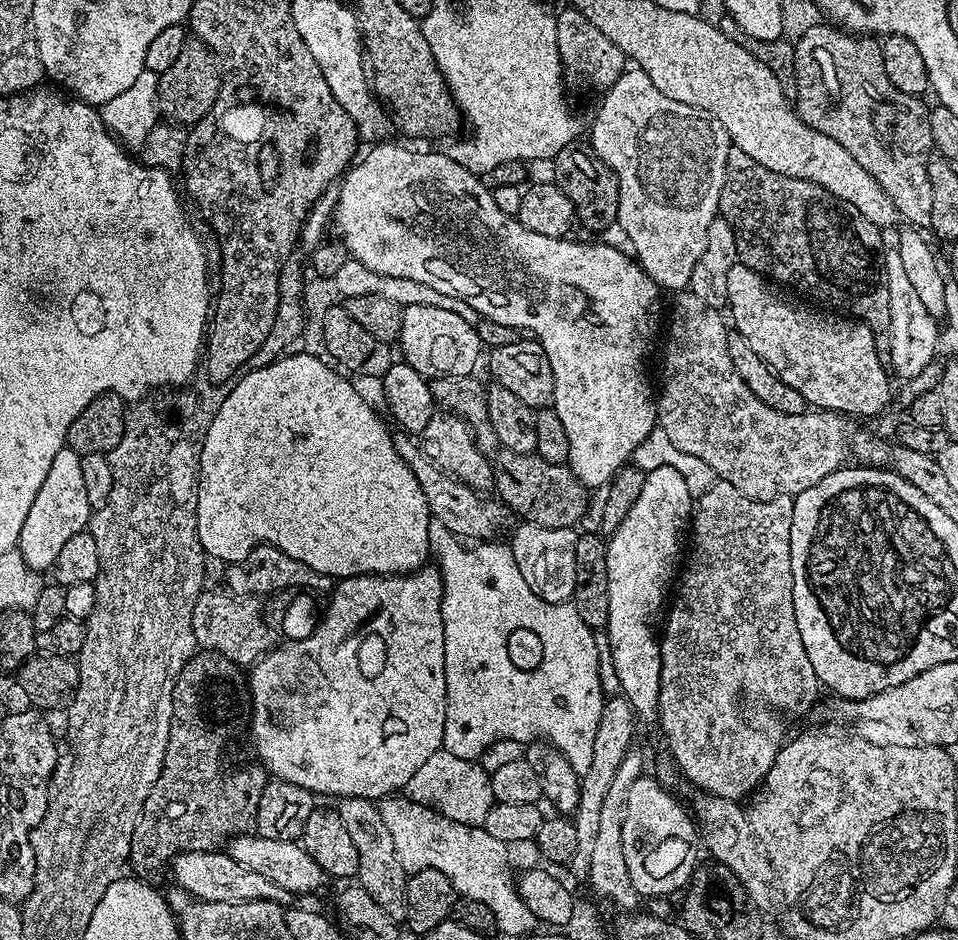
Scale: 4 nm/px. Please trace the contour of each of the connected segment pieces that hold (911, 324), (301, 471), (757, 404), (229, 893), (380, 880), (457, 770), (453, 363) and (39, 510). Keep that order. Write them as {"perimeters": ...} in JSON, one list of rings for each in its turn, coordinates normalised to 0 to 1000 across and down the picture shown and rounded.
{"perimeters":[[[[927,266],[922,269],[921,276],[929,309],[929,391],[945,406],[951,406],[963,395],[974,390],[973,382],[977,379],[977,365],[981,362],[981,353],[977,350],[979,340],[971,334],[971,330],[967,330],[950,296],[946,296],[946,287],[942,283],[938,270],[933,266]]],[[[313,374],[310,379],[296,377],[291,382],[273,390],[264,390],[248,404],[247,410],[232,428],[230,435],[219,450],[218,460],[210,479],[209,512],[207,513],[207,572],[214,588],[233,598],[246,599],[255,596],[269,579],[284,579],[290,585],[303,589],[303,594],[311,594],[311,598],[319,598],[329,609],[336,613],[358,615],[361,613],[383,613],[396,611],[411,613],[429,611],[444,603],[447,581],[447,555],[449,546],[447,535],[441,526],[441,517],[436,517],[436,509],[428,500],[426,493],[415,483],[410,461],[405,461],[403,452],[397,448],[391,433],[378,423],[371,407],[362,399],[354,400],[341,382],[333,383],[330,379],[320,379]]],[[[714,309],[709,312],[710,315],[707,317],[706,320],[701,323],[701,337],[696,337],[695,340],[695,349],[697,345],[697,363],[693,366],[693,410],[688,410],[687,413],[687,451],[688,454],[691,454],[695,457],[696,463],[698,464],[699,468],[704,470],[704,474],[708,477],[708,479],[715,481],[716,483],[723,484],[724,487],[731,487],[737,494],[744,497],[744,500],[747,502],[748,507],[753,511],[761,511],[764,515],[770,517],[772,521],[780,528],[784,529],[785,532],[807,532],[808,530],[812,530],[813,528],[825,528],[830,530],[833,526],[837,526],[837,521],[846,521],[846,517],[854,517],[854,513],[858,513],[858,509],[862,509],[864,505],[866,505],[867,502],[872,502],[874,498],[878,497],[882,493],[881,489],[881,447],[882,444],[878,441],[878,439],[875,438],[865,438],[863,436],[840,436],[837,437],[835,440],[820,440],[816,439],[811,435],[809,432],[807,432],[805,429],[802,430],[797,426],[792,426],[791,422],[788,421],[787,418],[785,418],[785,413],[783,410],[780,409],[779,405],[776,404],[775,401],[772,401],[772,396],[770,393],[768,393],[768,387],[766,384],[764,384],[764,372],[766,372],[765,367],[761,365],[760,362],[760,353],[761,353],[761,346],[758,344],[756,346],[756,340],[752,335],[754,335],[753,329],[749,328],[742,328],[732,319],[732,317],[729,317],[727,313],[719,309]]],[[[237,904],[220,906],[189,906],[178,916],[180,932],[185,944],[192,946],[208,957],[219,960],[240,960],[247,962],[254,957],[286,957],[289,962],[300,963],[303,950],[278,934],[278,930],[269,930],[269,926],[261,926],[253,921],[253,917],[244,917]]],[[[360,847],[354,852],[353,863],[357,874],[361,874],[361,883],[365,883],[365,893],[370,895],[370,901],[374,904],[374,926],[371,930],[371,935],[374,937],[375,944],[382,947],[382,951],[386,951],[386,955],[390,955],[390,960],[395,960],[395,964],[399,964],[399,968],[404,974],[418,977],[426,969],[426,961],[424,960],[424,943],[426,941],[427,929],[423,928],[420,917],[415,917],[415,904],[411,904],[411,891],[407,891],[407,883],[403,883],[403,874],[399,874],[396,859],[389,852],[378,849],[377,847]]],[[[462,798],[445,806],[445,811],[432,819],[432,826],[420,843],[433,855],[451,860],[479,877],[504,878],[507,866],[511,866],[516,854],[514,828],[504,812],[474,806],[474,802]]],[[[428,326],[422,329],[415,369],[422,373],[421,386],[432,389],[432,394],[445,402],[492,400],[498,395],[497,386],[503,376],[496,344],[478,338],[474,330],[461,330],[461,326]]],[[[68,474],[56,483],[56,491],[52,491],[52,500],[48,504],[48,513],[44,513],[44,521],[35,530],[35,538],[31,538],[31,547],[27,547],[27,555],[23,555],[23,568],[20,582],[34,587],[38,591],[47,591],[50,598],[61,594],[61,585],[77,568],[89,565],[96,552],[97,541],[90,526],[90,512],[86,509],[85,484],[76,477]]]]}

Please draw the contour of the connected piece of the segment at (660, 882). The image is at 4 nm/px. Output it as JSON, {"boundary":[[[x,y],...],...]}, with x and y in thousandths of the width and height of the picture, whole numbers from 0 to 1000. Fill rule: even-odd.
{"boundary":[[[672,823],[658,836],[656,848],[651,851],[649,905],[653,907],[658,934],[669,954],[697,953],[700,949],[717,946],[729,922],[728,873],[722,873],[717,862],[697,843],[700,841],[688,830]]]}

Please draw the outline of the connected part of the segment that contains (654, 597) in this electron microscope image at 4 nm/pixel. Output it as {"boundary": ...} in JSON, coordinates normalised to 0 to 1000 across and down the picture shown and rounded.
{"boundary":[[[693,495],[673,505],[670,526],[666,526],[662,538],[658,538],[658,547],[649,551],[645,564],[635,574],[633,611],[637,619],[637,649],[633,673],[639,688],[639,711],[649,739],[661,748],[671,765],[673,762],[681,767],[689,755],[691,700],[687,661],[712,600],[710,569],[713,566],[715,569],[723,545],[724,528],[717,519],[716,509],[708,499]]]}

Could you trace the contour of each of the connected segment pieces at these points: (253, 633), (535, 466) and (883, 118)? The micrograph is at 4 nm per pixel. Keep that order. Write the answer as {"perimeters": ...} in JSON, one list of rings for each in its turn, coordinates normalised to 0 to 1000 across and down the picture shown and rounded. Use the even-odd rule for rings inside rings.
{"perimeters":[[[[233,624],[209,631],[203,640],[200,669],[206,686],[214,694],[231,694],[239,702],[266,704],[281,693],[280,664],[271,656],[271,647],[266,637],[246,634]]],[[[522,479],[518,483],[516,523],[523,528],[519,529],[535,546],[544,545],[544,550],[553,551],[555,555],[570,561],[596,562],[603,559],[614,540],[615,524],[602,511],[596,498],[587,494],[575,494],[553,481],[543,483]]],[[[855,23],[854,26],[847,28],[843,33],[841,33],[841,36],[839,36],[835,43],[830,44],[829,47],[830,53],[831,53],[831,61],[829,62],[829,74],[831,76],[831,84],[829,86],[829,95],[831,94],[831,104],[829,102],[829,114],[831,118],[834,120],[836,127],[840,129],[846,135],[848,135],[852,139],[857,139],[858,143],[862,143],[865,147],[871,147],[873,151],[875,151],[878,155],[883,155],[883,160],[887,160],[887,164],[891,164],[891,169],[894,169],[897,174],[900,177],[900,181],[904,181],[904,185],[908,185],[912,189],[912,194],[916,194],[916,198],[921,198],[921,202],[925,202],[925,206],[929,210],[931,213],[931,217],[934,219],[936,223],[938,223],[938,227],[944,230],[949,239],[955,240],[957,244],[965,245],[970,241],[973,237],[973,219],[974,219],[974,211],[971,206],[971,189],[969,188],[969,172],[971,167],[974,165],[975,162],[975,154],[973,151],[973,135],[971,134],[971,130],[969,129],[969,124],[971,122],[971,115],[970,112],[965,112],[966,109],[961,103],[959,102],[951,102],[950,100],[942,100],[942,96],[937,96],[937,91],[933,91],[933,87],[929,87],[929,83],[925,83],[925,70],[921,70],[921,57],[919,56],[919,47],[915,46],[913,41],[906,40],[906,41],[898,41],[895,40],[892,37],[886,36],[880,32],[878,32],[876,29],[870,28],[867,24],[864,23]]]]}

